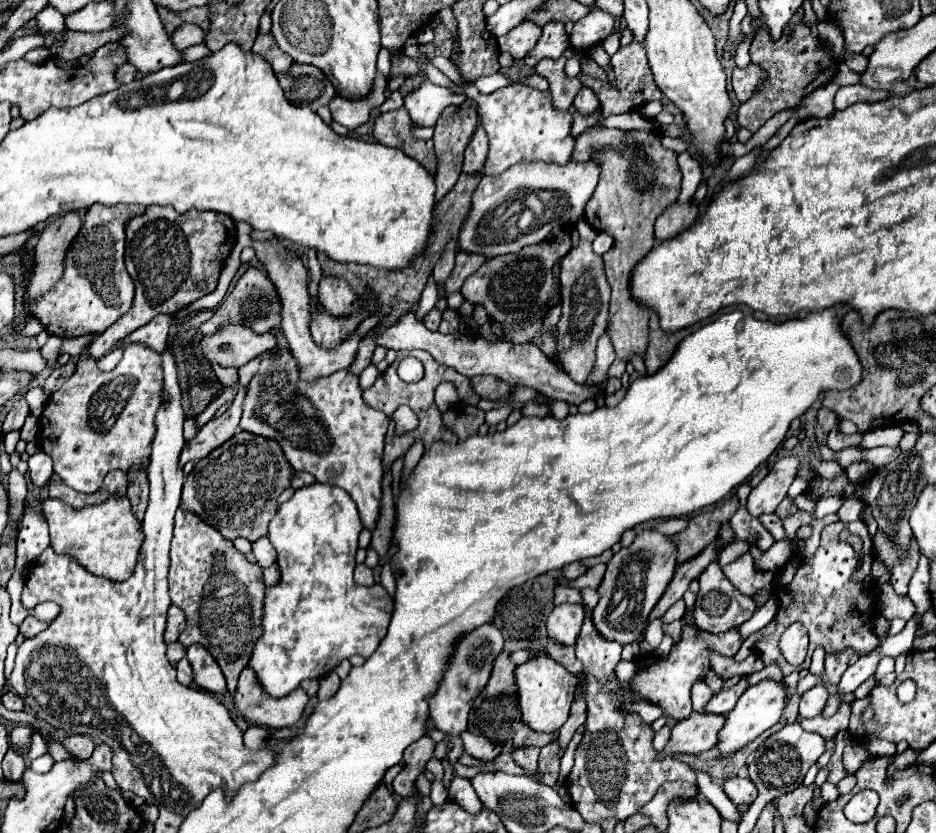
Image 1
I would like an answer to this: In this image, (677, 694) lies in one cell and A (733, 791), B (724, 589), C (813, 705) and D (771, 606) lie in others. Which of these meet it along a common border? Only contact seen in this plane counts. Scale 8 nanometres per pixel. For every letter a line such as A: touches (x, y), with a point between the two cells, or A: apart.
A: apart
B: touches (708, 630)
C: apart
D: touches (740, 634)

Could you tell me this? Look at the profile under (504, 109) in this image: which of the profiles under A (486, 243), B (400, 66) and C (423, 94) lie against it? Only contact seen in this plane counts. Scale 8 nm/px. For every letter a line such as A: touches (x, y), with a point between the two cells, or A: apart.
A: touches (527, 161)
B: touches (422, 70)
C: touches (447, 88)

